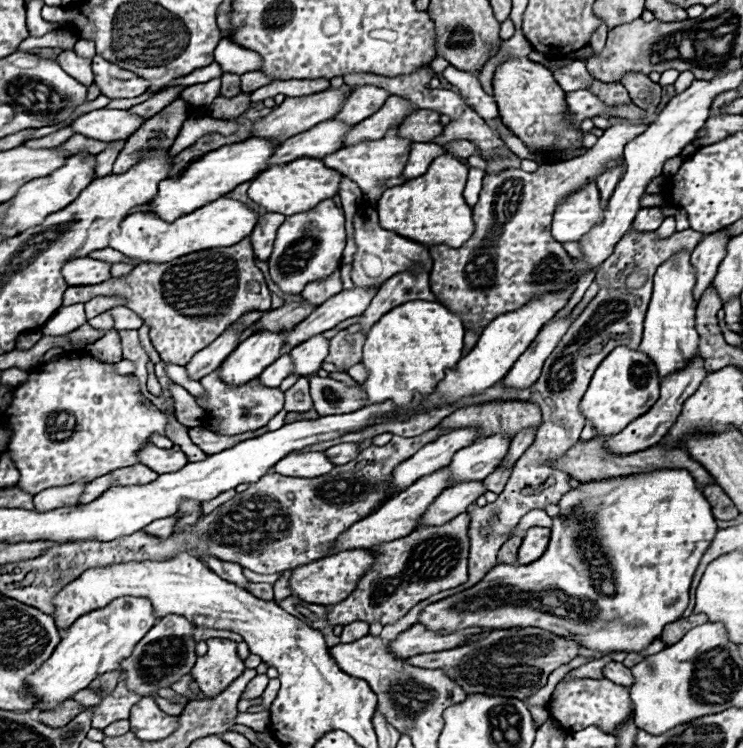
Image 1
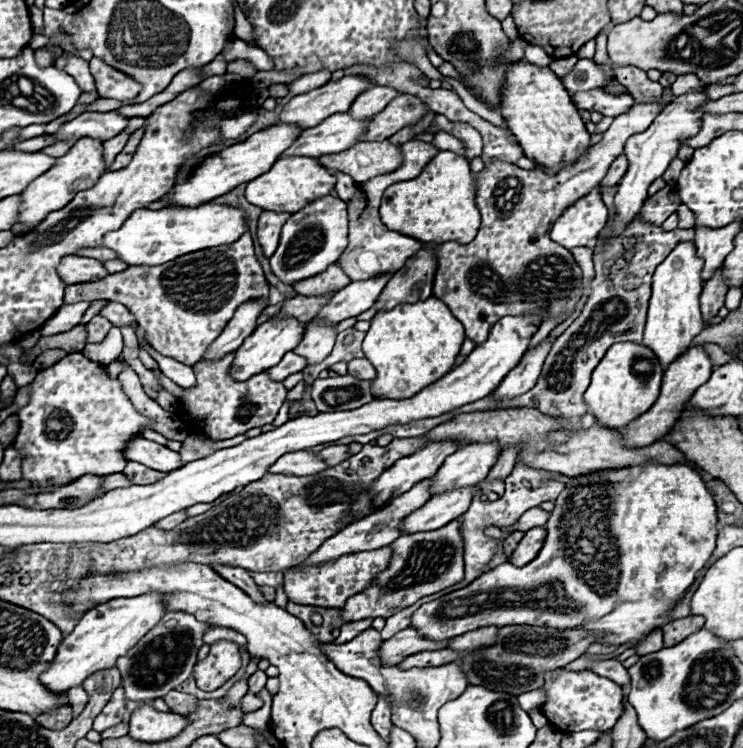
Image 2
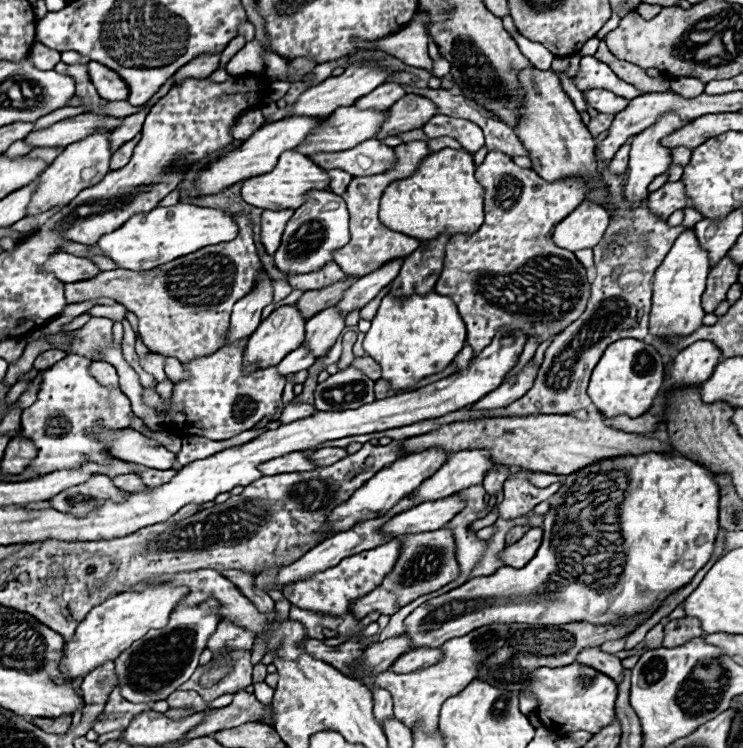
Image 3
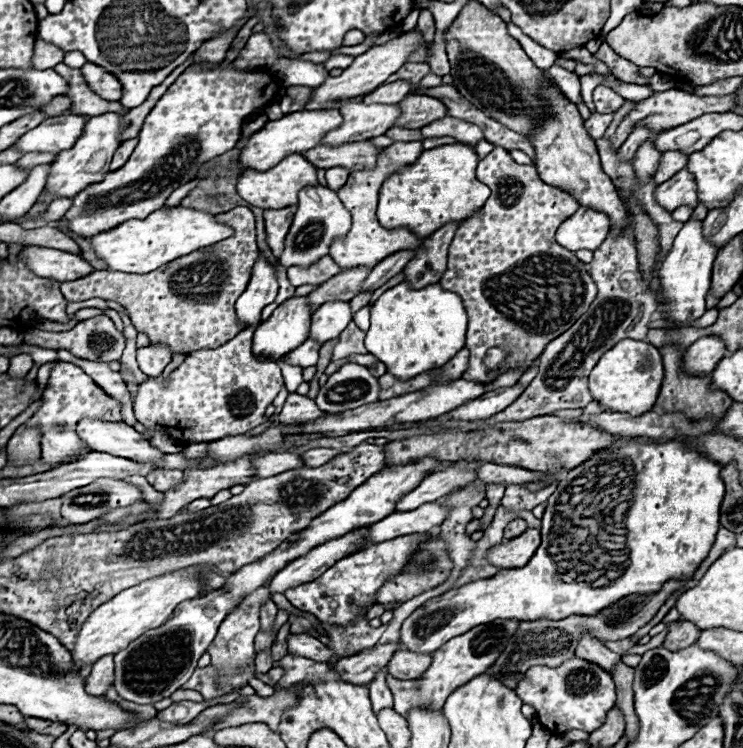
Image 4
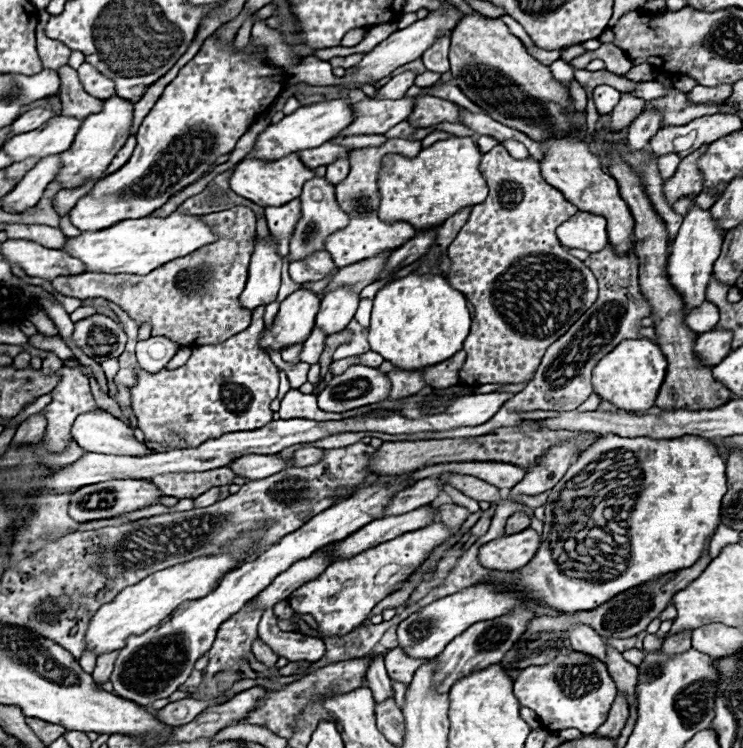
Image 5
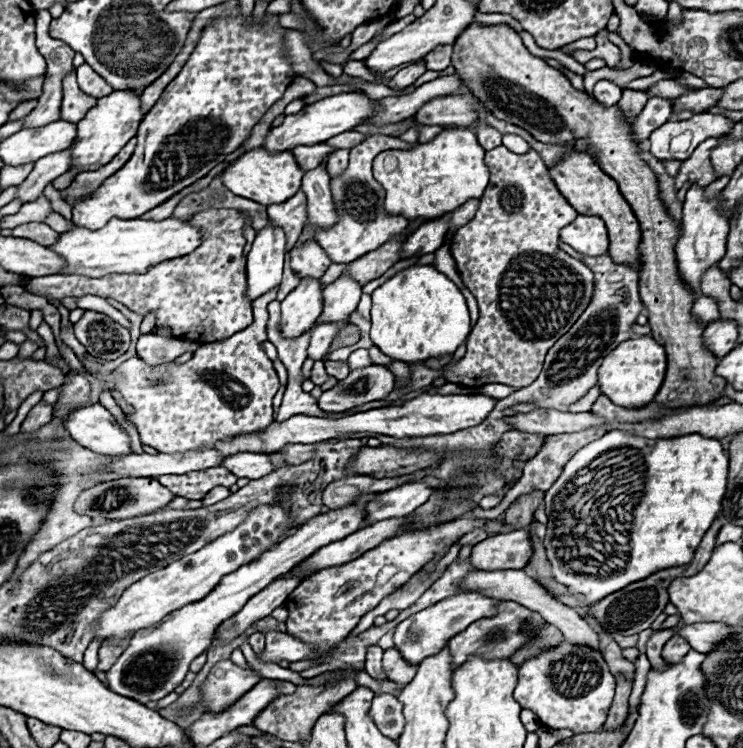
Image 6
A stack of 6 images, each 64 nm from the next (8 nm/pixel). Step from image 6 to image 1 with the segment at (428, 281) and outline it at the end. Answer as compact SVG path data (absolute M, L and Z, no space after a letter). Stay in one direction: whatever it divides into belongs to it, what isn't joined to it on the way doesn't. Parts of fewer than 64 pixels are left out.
M414 300L386 312L370 328L364 342L362 362L370 372L364 382L368 394L366 404L392 400L396 406L406 406L416 394L434 392L446 370L452 370L462 358L464 335L460 316L454 316L438 302Z

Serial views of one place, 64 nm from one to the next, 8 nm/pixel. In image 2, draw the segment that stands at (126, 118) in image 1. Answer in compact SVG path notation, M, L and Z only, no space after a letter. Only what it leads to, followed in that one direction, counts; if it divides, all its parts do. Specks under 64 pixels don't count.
M84 112L74 120L62 124L54 134L44 134L44 138L54 138L56 142L80 140L82 136L108 140L120 134L126 126L128 126L128 118L116 112Z

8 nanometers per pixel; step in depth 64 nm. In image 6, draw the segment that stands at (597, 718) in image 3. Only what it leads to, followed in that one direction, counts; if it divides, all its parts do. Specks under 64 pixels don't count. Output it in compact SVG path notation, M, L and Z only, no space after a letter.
M564 640L554 648L542 650L542 654L526 660L518 668L518 686L514 690L514 698L522 708L532 710L548 728L598 732L612 706L614 686L616 678L610 674L610 668L598 650L568 644Z

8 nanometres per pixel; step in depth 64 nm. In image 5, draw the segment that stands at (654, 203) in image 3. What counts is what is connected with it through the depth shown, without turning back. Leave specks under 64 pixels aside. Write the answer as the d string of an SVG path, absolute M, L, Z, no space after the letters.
M704 144L698 152L692 152L690 156L682 158L676 174L666 180L664 194L670 200L670 204L674 204L680 196L690 196L690 194L702 192L704 176L698 168L698 160L700 160L700 156L706 154L706 148L708 148L708 144Z

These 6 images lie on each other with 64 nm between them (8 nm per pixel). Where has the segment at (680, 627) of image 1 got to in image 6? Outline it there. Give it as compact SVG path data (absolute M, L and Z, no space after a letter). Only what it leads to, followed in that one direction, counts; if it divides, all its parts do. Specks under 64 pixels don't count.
M672 636L664 648L662 648L662 658L668 662L668 664L678 664L678 660L682 660L682 656L686 656L686 652L690 650L690 644L680 638L680 636Z

